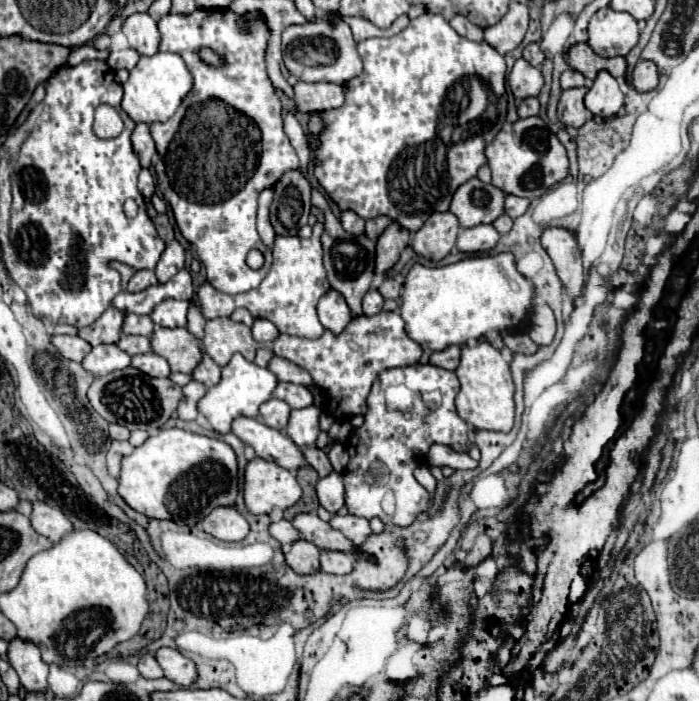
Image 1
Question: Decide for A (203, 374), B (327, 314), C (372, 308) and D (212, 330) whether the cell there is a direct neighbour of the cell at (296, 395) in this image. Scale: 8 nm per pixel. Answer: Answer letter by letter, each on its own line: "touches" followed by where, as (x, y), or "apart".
A: apart
B: apart
C: apart
D: apart

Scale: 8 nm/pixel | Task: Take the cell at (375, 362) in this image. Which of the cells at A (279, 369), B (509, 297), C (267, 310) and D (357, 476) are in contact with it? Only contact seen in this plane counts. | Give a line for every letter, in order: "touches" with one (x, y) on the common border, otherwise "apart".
A: touches (296, 365)
B: touches (406, 332)
C: touches (302, 336)
D: touches (377, 375)

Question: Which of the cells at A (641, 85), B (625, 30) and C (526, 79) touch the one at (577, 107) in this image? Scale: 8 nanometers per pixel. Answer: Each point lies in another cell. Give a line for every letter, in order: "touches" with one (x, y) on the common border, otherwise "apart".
A: apart
B: apart
C: apart

